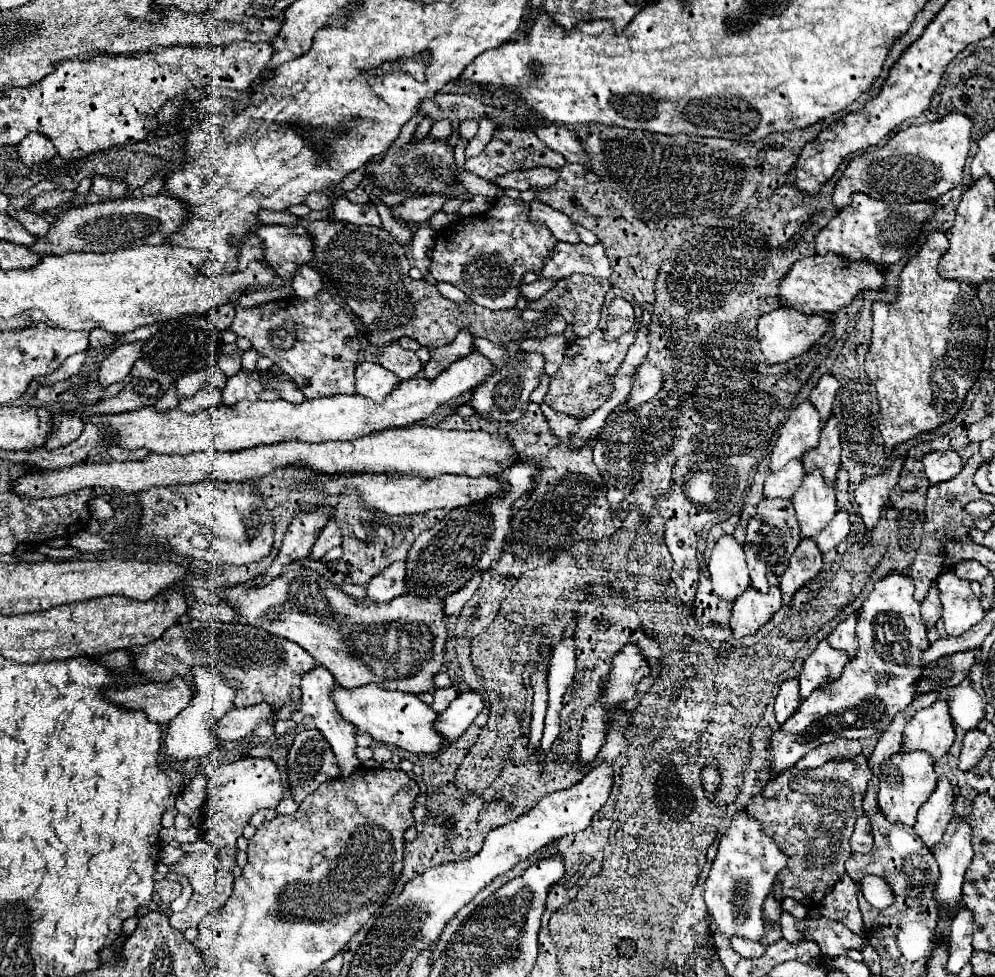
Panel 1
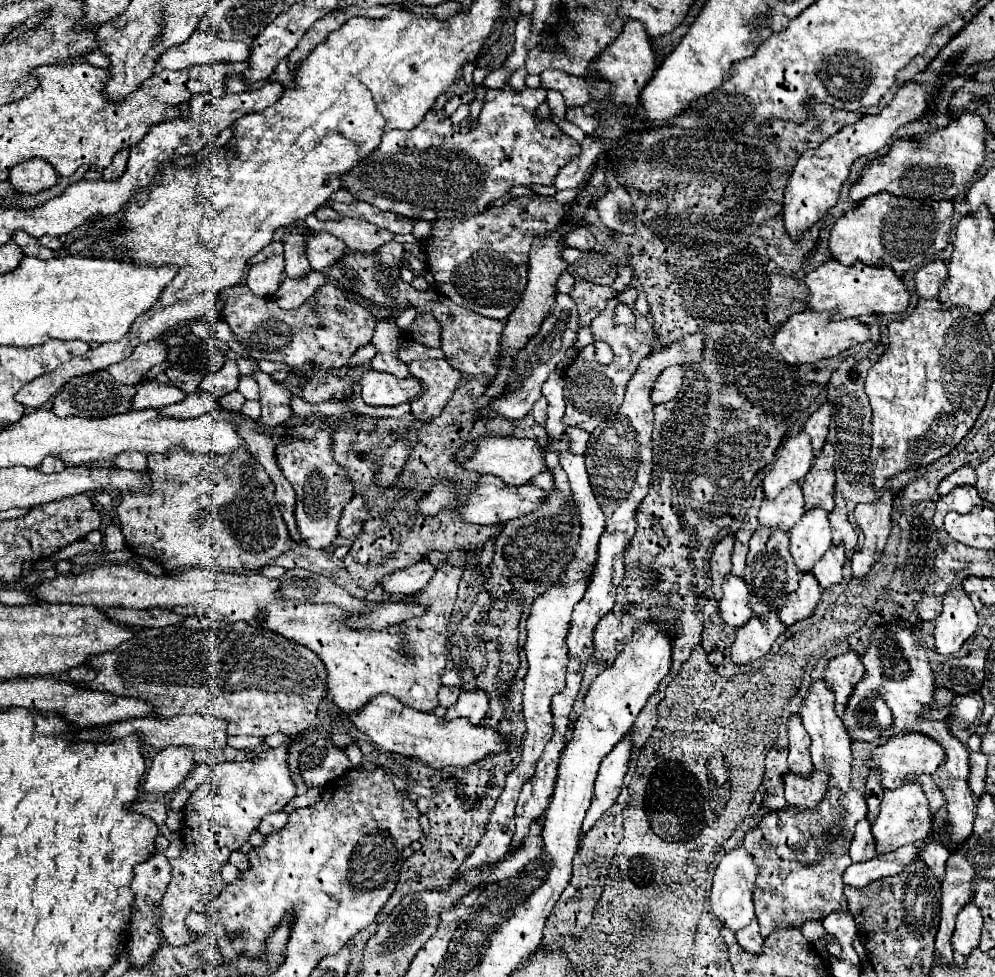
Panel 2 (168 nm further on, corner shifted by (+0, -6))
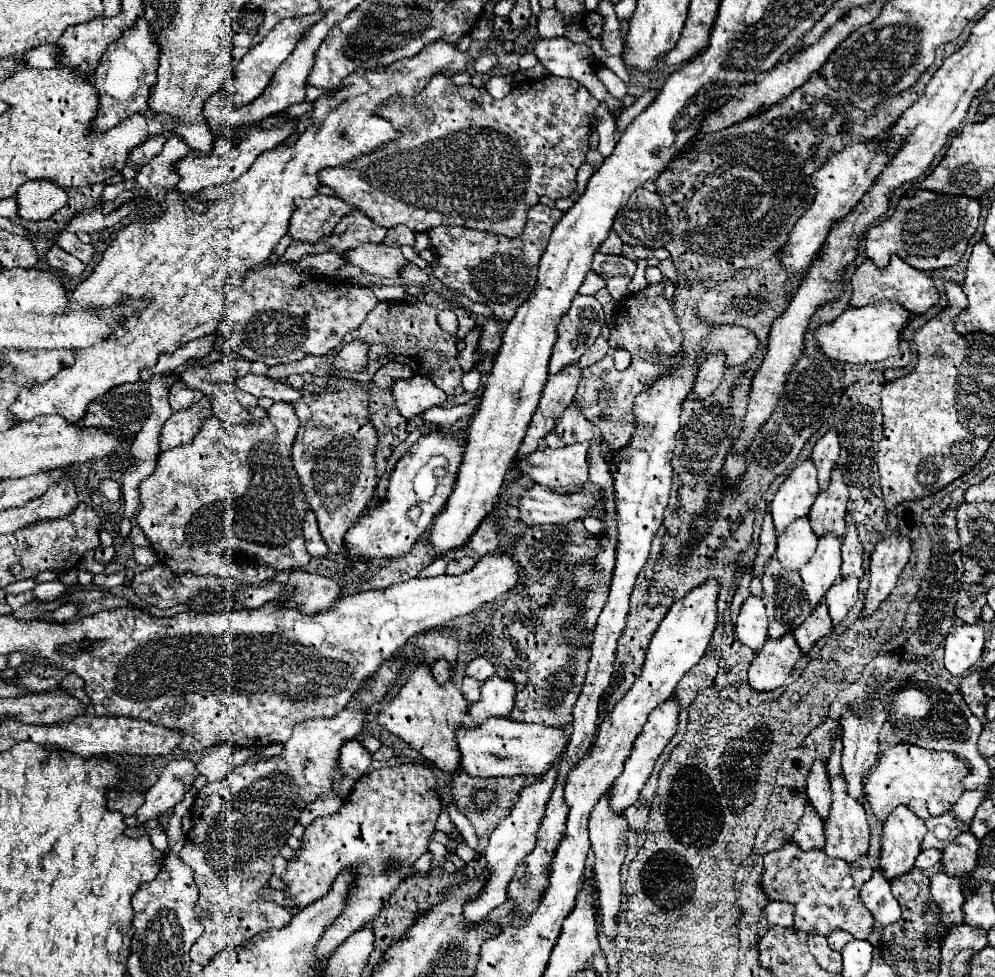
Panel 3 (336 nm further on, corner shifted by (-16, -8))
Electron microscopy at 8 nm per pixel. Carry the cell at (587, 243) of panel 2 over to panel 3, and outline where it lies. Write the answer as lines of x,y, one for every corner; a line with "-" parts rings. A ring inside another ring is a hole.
614,230
608,232
608,238
600,244
598,248
602,254
620,254
622,252
622,240
618,238
618,234

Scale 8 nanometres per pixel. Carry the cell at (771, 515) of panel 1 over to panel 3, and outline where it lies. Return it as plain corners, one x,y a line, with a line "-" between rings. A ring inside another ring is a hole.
776,556
768,560
768,566
762,574
762,600
768,612
768,634
770,638
780,638
786,632
792,632
804,622
810,612
808,600
804,598
800,574
780,568

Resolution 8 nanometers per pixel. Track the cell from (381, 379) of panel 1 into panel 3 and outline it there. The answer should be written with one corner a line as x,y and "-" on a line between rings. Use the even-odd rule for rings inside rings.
428,376
396,380
390,390
396,400
396,408
404,418
422,414
424,410
440,406
446,400
446,392
440,390

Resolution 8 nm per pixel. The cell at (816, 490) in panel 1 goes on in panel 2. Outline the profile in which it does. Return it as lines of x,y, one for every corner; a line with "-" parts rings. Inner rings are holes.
814,508
800,518
800,524
790,532
790,554
798,572
812,572
814,564
832,546
832,534
828,514
822,508

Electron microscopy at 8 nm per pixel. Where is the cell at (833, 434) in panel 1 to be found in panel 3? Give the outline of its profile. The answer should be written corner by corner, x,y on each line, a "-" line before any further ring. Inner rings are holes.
834,468
828,488
818,494
816,502
810,508
810,526
816,532
816,536
822,536
826,530
834,530
840,538
844,538
846,502
848,502
848,486
844,484
840,468

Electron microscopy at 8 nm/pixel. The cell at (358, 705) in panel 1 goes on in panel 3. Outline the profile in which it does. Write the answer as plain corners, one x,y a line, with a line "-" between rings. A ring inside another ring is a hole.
490,718
476,728
460,728
460,770
468,776
514,776
544,774
564,752
568,736
560,728
514,722
510,718

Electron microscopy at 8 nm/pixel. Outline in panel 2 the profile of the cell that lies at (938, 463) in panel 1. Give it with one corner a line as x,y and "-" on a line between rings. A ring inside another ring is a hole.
962,466
962,468
958,468
956,472
952,472
950,476
946,476
942,482
940,482
940,486
938,486
938,492
940,492
940,496
946,496
950,490
954,490
954,488
958,488
958,486
974,486
976,484
976,472
974,472
974,468
972,466

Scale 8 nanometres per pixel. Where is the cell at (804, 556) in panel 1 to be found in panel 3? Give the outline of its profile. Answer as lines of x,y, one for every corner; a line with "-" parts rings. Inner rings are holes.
824,602
816,606
816,610
810,612
810,616
800,624
800,628
794,630
796,644
802,652
808,652
816,640
826,636
832,630
832,620
828,618
828,606

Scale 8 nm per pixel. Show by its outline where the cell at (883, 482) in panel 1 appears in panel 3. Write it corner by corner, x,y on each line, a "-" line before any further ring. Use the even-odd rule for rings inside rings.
896,532
876,544
870,556
870,588
864,596
864,616
872,614
880,606
880,602
894,590
898,574
908,562
908,556
910,542
906,538
900,538
900,534

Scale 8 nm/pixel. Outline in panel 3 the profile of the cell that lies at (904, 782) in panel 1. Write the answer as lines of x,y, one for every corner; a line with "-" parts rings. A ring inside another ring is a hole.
898,806
892,814
888,814
884,822
880,856
880,866
888,880
906,874
914,866
926,830
928,828
922,818
912,814
908,806

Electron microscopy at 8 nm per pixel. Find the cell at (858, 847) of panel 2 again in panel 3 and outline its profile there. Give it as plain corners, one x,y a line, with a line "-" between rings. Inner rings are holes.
880,866
874,870
872,878
862,886
860,892
862,892
860,894
862,902
874,914
874,920
876,920
874,932
870,934
868,942
872,942
872,946
878,946
884,926
888,926
900,918
900,906
898,906
896,898
892,896
890,882
884,878
884,870
880,870

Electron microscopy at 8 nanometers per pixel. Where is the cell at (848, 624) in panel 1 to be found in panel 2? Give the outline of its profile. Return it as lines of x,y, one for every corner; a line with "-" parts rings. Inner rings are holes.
854,652
840,654
828,662
826,682
828,682
828,688
836,696
834,704
836,704
836,714
840,718
844,716
848,698
852,696
854,686
862,680
862,676
864,676
864,666
862,666
858,654
854,654

